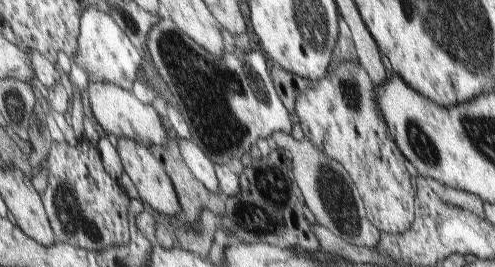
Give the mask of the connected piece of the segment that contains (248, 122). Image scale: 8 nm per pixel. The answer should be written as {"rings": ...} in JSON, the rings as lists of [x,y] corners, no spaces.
{"rings":[[[167,16],[160,17],[158,23],[150,29],[147,35],[147,52],[153,59],[154,71],[158,71],[170,89],[170,93],[176,99],[177,108],[184,117],[190,133],[191,140],[206,154],[213,164],[220,165],[241,159],[244,153],[250,151],[251,146],[256,145],[260,137],[267,139],[272,133],[286,133],[292,135],[294,124],[290,120],[289,111],[284,107],[282,100],[276,97],[275,89],[272,89],[272,101],[266,101],[266,89],[259,75],[240,58],[234,54],[225,52],[222,59],[214,59],[210,52],[206,53],[198,43],[194,43],[186,33],[182,33],[176,24]]]}

